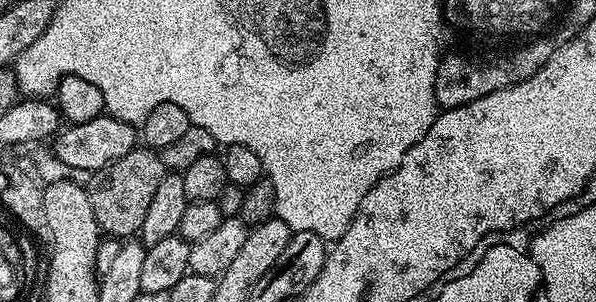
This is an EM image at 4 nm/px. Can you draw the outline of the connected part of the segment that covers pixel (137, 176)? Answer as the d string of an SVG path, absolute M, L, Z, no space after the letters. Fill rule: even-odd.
M138 147L123 159L92 174L93 185L88 186L89 198L102 234L113 239L129 239L140 234L147 207L151 207L151 199L159 183L163 183L166 172L160 152Z

